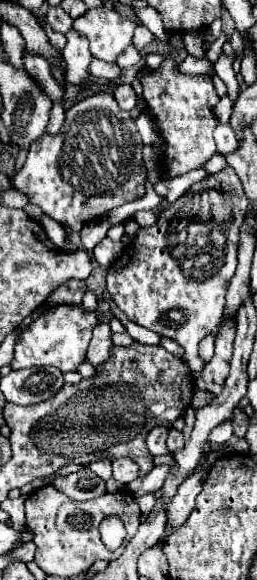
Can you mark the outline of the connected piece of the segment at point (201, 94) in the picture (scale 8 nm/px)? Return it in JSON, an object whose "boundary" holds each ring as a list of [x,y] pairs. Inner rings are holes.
{"boundary":[[[175,52],[167,54],[159,68],[139,66],[137,78],[141,80],[143,98],[149,106],[151,116],[155,118],[159,136],[167,144],[167,148],[159,156],[159,162],[165,170],[163,178],[177,178],[189,170],[203,168],[203,164],[215,154],[213,130],[219,122],[213,112],[213,108],[219,104],[213,80],[209,76],[187,76],[179,72]]]}

